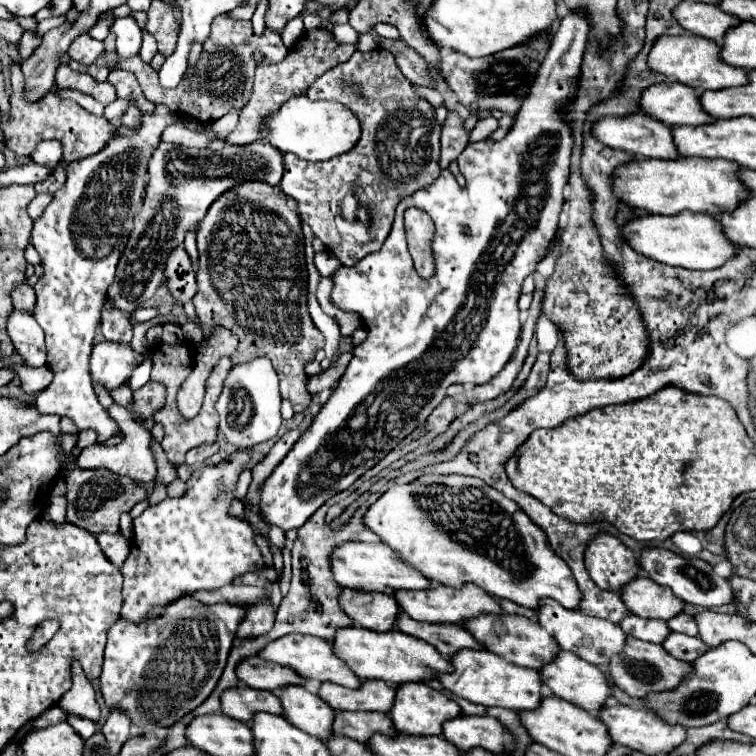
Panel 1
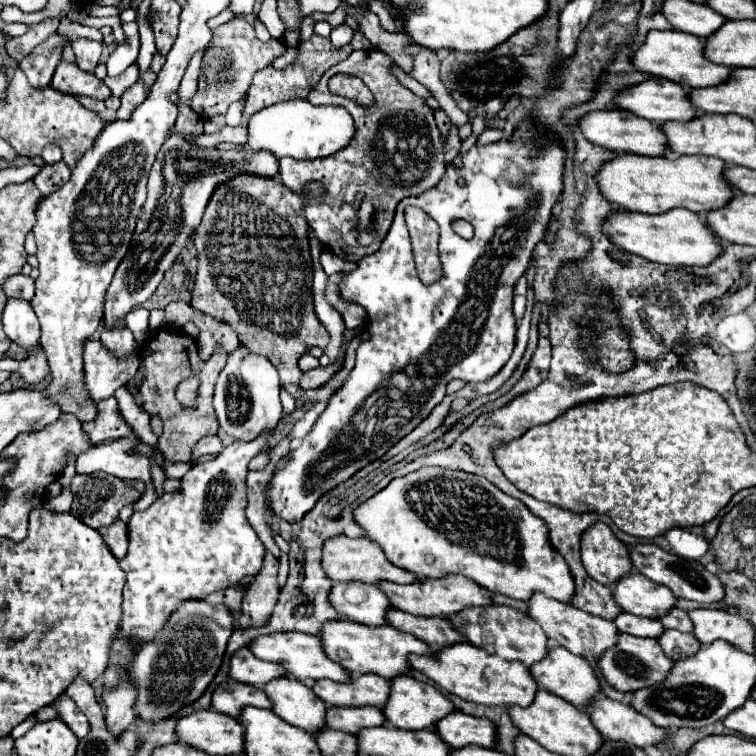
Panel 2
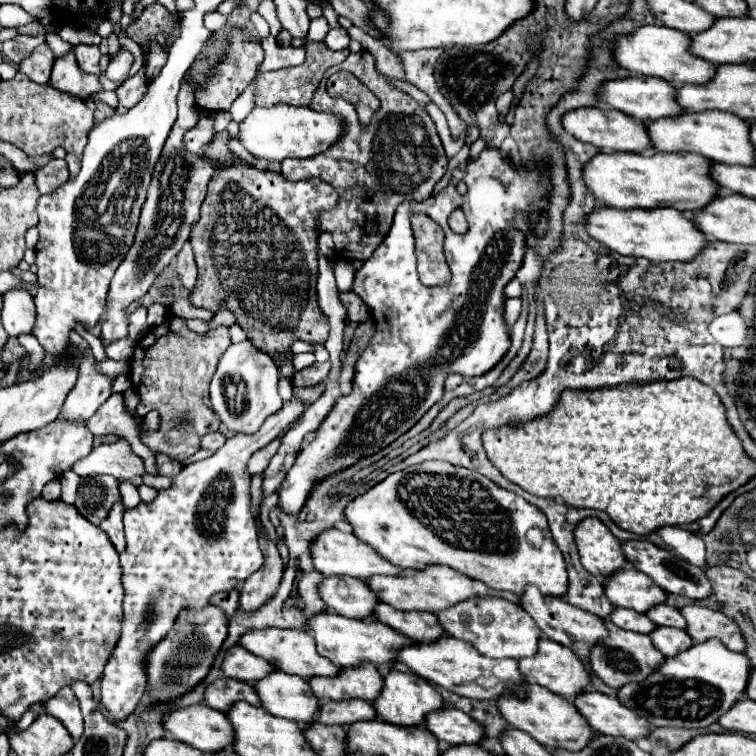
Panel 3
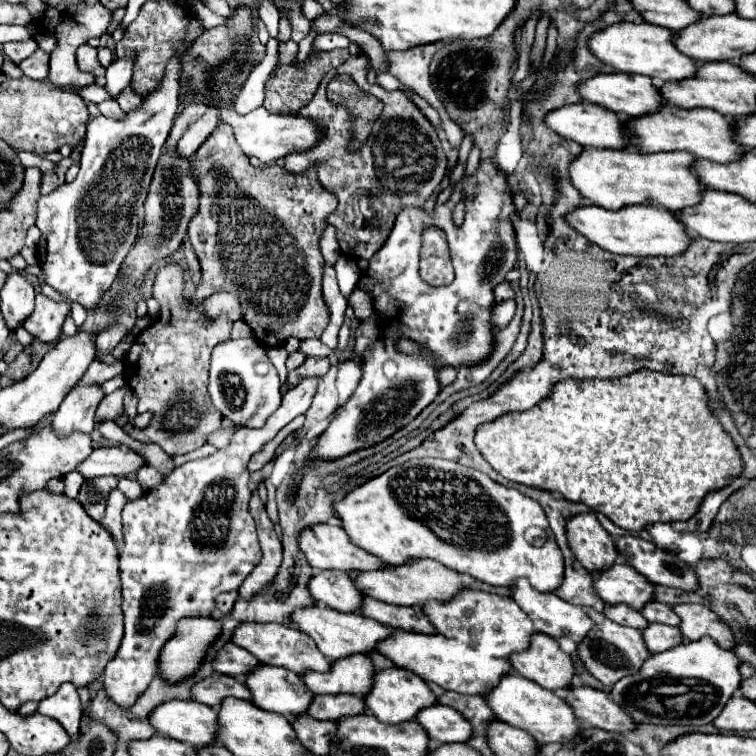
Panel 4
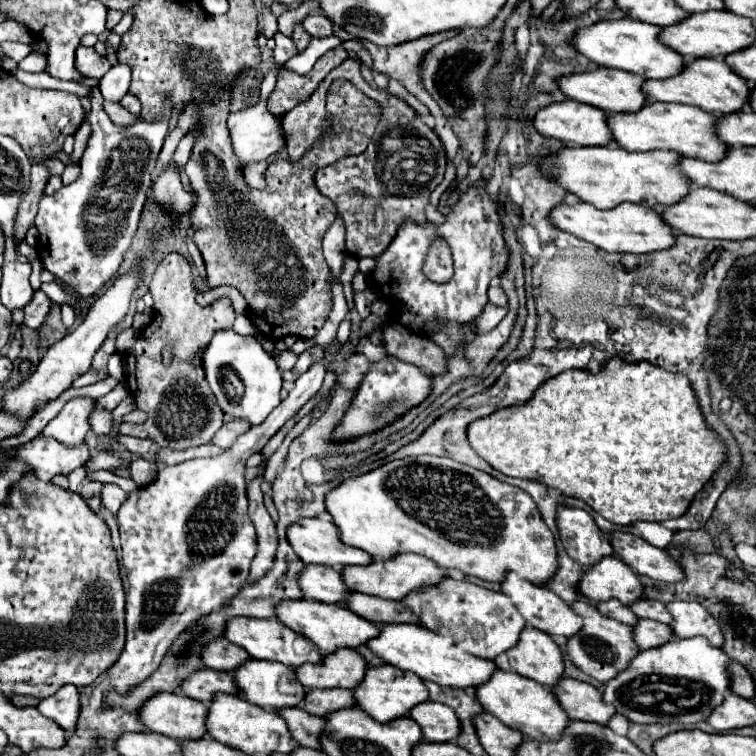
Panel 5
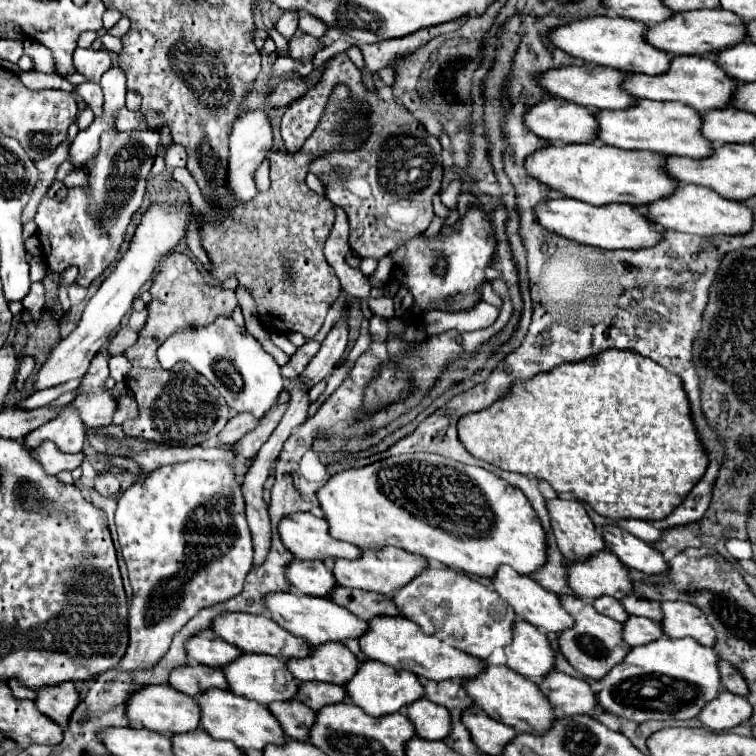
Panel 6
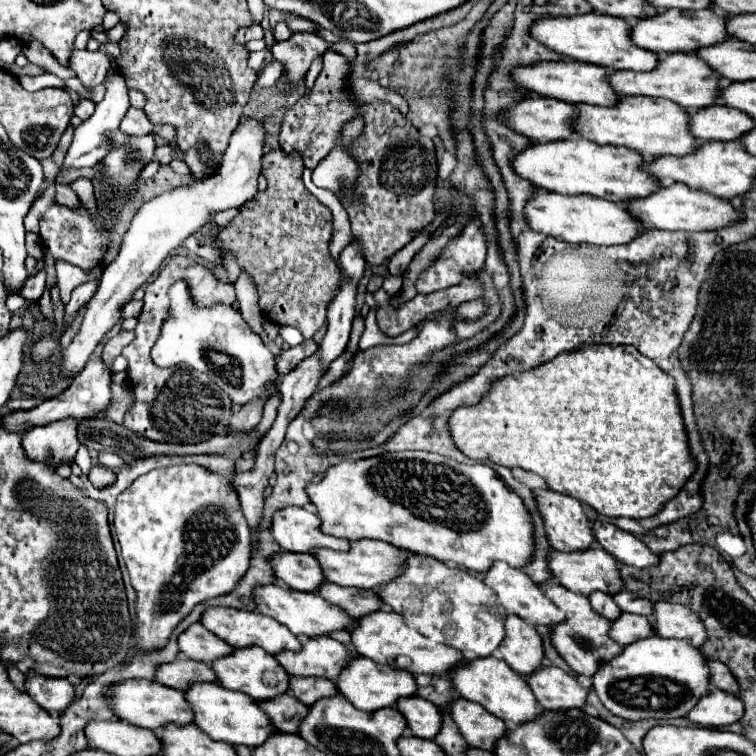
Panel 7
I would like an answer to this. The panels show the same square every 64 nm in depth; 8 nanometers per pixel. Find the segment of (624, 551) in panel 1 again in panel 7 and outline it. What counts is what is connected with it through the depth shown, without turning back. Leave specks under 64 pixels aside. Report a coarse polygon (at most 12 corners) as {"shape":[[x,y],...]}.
{"shape":[[582,344],[448,418],[456,448],[546,480],[554,550],[580,502],[648,518],[696,470],[674,380]]}

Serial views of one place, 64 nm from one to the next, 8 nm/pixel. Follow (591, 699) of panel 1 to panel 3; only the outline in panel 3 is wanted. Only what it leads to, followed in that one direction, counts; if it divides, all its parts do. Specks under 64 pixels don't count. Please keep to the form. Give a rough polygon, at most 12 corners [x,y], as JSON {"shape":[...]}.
{"shape":[[540,638],[538,652],[518,660],[526,682],[568,700],[588,672],[566,646]]}

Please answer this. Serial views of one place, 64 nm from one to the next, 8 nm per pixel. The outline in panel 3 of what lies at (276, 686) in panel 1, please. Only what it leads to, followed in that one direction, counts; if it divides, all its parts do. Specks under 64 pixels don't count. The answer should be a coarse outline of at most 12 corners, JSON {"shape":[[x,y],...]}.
{"shape":[[242,646],[222,660],[226,678],[254,684],[274,670]]}

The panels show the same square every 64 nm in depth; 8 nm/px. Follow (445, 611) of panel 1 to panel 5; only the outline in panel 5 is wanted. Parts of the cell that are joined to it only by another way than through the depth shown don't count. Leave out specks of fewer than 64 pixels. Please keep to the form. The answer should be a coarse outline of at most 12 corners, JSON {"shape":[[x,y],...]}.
{"shape":[[420,554],[342,566],[350,590],[402,600],[446,576]]}

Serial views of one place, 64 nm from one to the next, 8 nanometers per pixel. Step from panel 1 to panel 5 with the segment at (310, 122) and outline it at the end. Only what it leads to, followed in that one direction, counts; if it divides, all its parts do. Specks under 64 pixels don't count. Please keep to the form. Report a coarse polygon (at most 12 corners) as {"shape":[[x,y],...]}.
{"shape":[[266,102],[228,118],[242,168],[278,152],[280,122]]}

